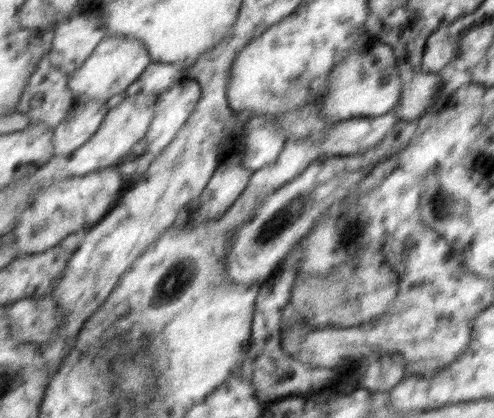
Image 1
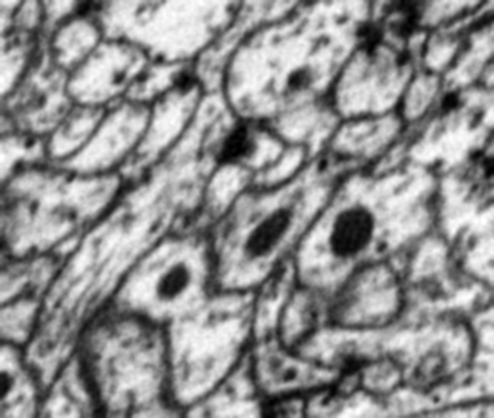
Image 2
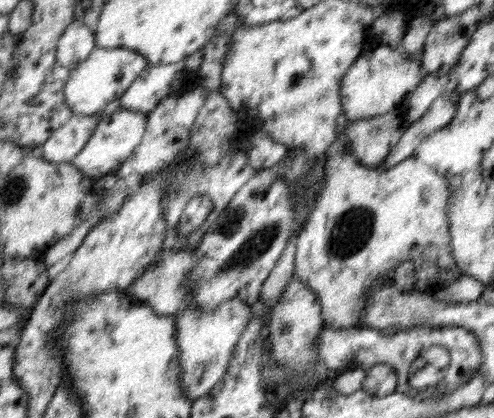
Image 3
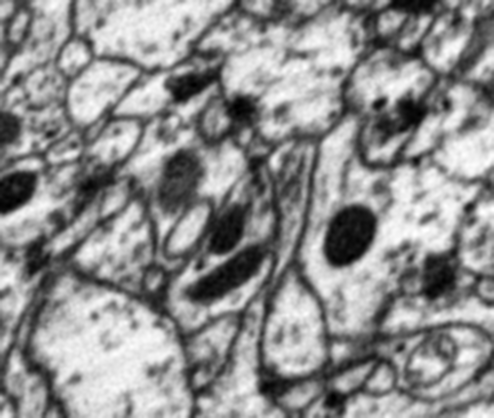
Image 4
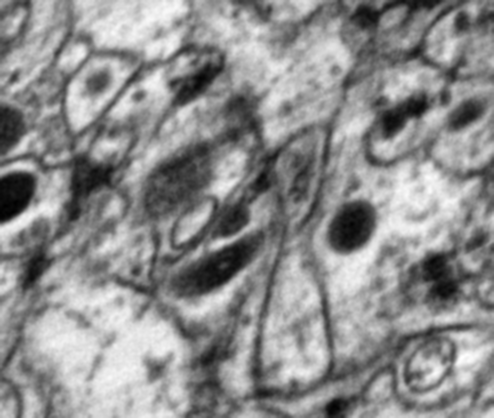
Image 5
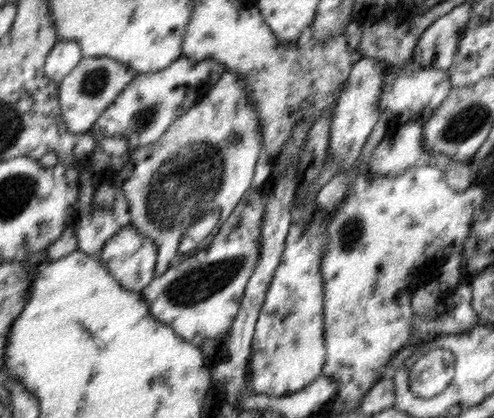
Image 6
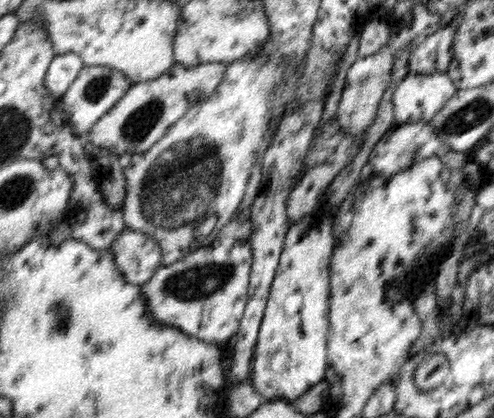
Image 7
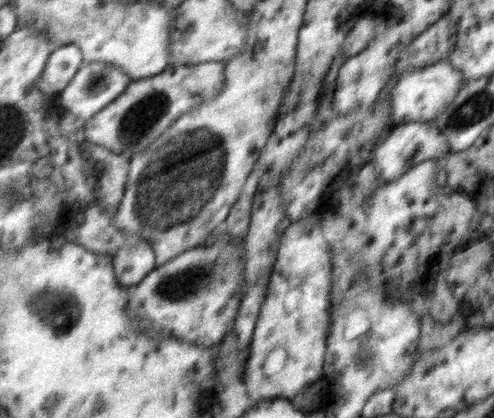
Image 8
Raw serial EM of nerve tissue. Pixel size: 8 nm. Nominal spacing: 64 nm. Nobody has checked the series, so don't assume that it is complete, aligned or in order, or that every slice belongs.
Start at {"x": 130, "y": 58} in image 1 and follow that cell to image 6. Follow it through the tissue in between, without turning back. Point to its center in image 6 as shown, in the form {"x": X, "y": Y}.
{"x": 95, "y": 84}

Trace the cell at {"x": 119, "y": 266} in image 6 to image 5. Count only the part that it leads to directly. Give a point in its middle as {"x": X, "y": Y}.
{"x": 125, "y": 250}

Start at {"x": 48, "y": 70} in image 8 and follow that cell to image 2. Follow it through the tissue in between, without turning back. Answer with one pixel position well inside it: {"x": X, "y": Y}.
{"x": 80, "y": 36}

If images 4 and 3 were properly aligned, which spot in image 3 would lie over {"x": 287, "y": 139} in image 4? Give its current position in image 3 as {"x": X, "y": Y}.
{"x": 293, "y": 145}

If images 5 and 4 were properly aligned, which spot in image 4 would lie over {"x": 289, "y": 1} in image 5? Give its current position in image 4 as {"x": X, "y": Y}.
{"x": 292, "y": 4}

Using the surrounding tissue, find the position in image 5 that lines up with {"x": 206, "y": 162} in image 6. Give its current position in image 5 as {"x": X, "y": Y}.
{"x": 197, "y": 159}

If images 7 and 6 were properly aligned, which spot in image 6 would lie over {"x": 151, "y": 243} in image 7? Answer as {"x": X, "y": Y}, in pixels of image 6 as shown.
{"x": 147, "y": 250}

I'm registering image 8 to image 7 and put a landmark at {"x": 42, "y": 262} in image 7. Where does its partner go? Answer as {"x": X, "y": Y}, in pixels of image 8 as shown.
{"x": 44, "y": 265}

